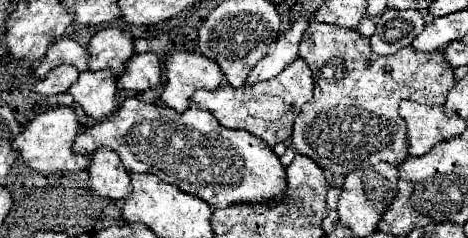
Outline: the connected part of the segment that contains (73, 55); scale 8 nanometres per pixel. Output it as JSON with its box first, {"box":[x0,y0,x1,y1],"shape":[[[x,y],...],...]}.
{"box":[33,39,87,79],"shape":[[[59,39],[59,41],[55,41],[51,47],[49,47],[49,51],[47,51],[47,55],[43,57],[43,61],[33,69],[33,75],[37,77],[37,79],[43,79],[43,77],[47,77],[47,73],[51,71],[51,69],[55,69],[57,65],[61,65],[61,63],[71,63],[71,65],[75,65],[79,71],[83,71],[83,69],[87,69],[87,53],[85,53],[85,49],[79,45],[79,43],[75,43],[73,39]]]}

